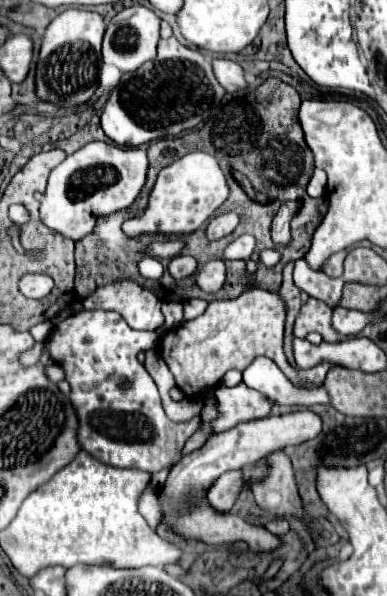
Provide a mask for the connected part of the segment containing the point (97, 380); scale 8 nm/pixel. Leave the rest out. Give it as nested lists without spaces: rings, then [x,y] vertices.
[[[83,310],[77,314],[67,316],[59,324],[53,326],[47,344],[49,354],[57,366],[63,368],[65,380],[71,384],[71,402],[77,410],[79,432],[77,442],[79,446],[89,452],[93,458],[117,466],[117,468],[137,468],[149,474],[169,468],[181,460],[181,448],[185,440],[199,428],[199,418],[193,418],[183,424],[171,422],[163,408],[157,386],[145,366],[137,360],[137,354],[145,348],[153,348],[157,342],[155,332],[137,332],[127,326],[127,322],[117,312],[97,312],[97,310]]]

